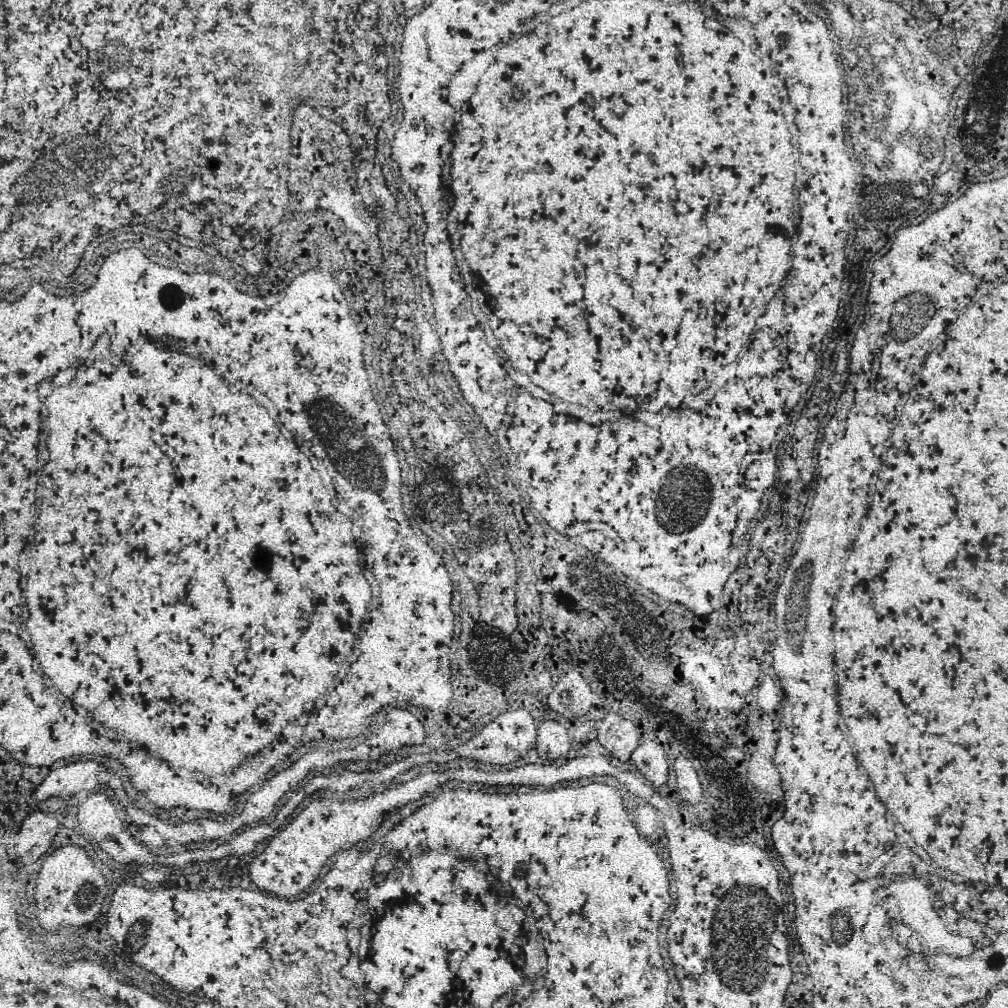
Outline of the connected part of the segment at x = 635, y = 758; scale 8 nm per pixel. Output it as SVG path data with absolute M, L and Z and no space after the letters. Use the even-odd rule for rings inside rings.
M644 740L630 756L630 762L656 786L668 778L668 754L660 742Z

